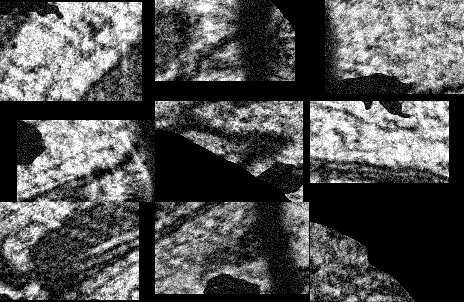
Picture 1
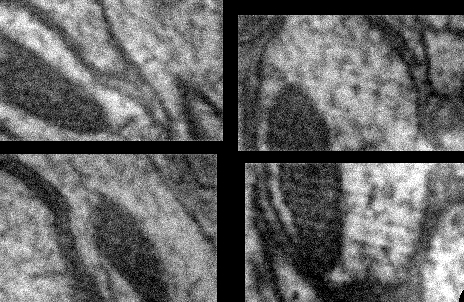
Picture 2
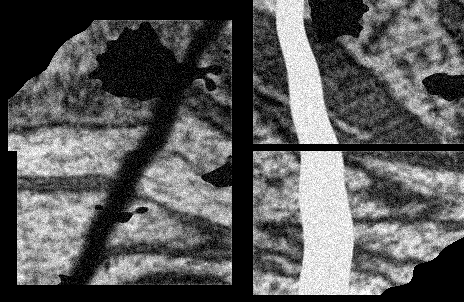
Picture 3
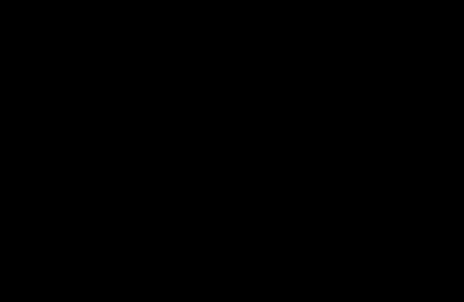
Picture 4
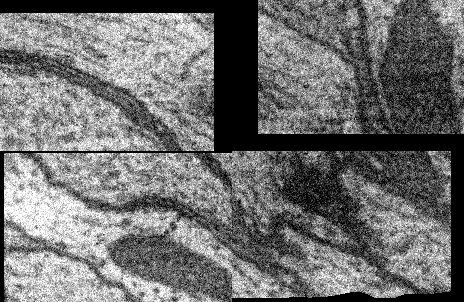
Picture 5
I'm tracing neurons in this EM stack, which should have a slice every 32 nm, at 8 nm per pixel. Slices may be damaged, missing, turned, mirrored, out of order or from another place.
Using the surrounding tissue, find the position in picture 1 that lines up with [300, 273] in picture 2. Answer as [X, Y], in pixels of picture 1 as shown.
[51, 275]

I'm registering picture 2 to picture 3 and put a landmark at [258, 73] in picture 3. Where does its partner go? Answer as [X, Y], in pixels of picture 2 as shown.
[269, 129]

